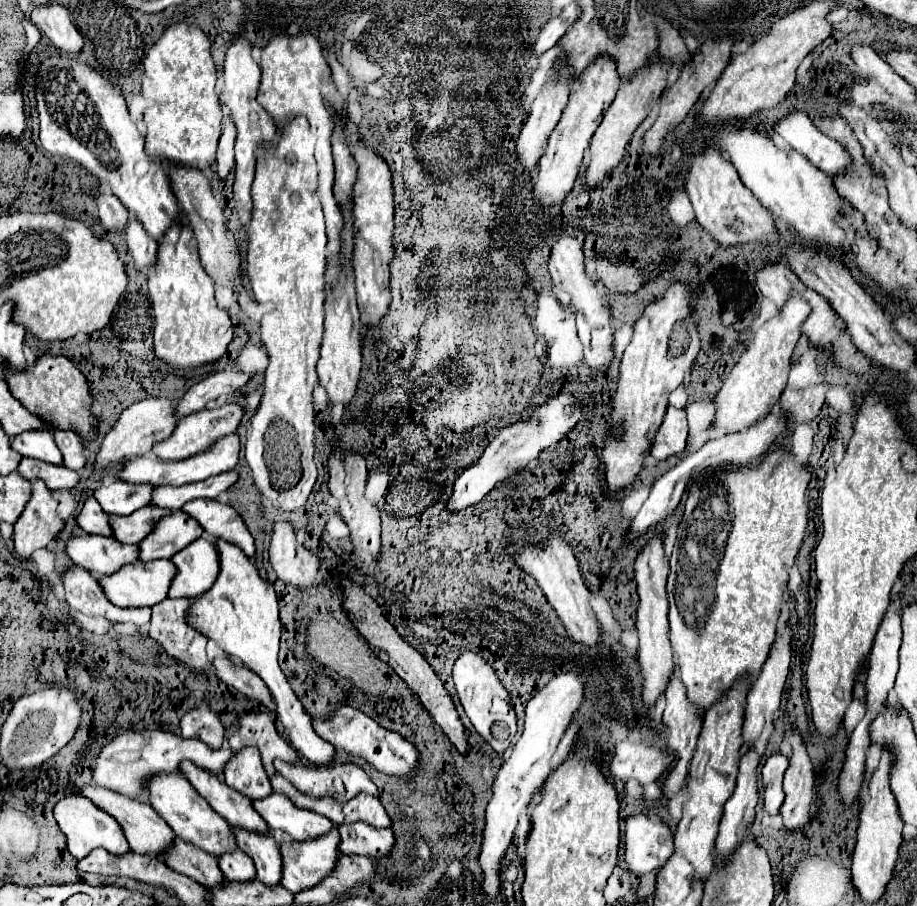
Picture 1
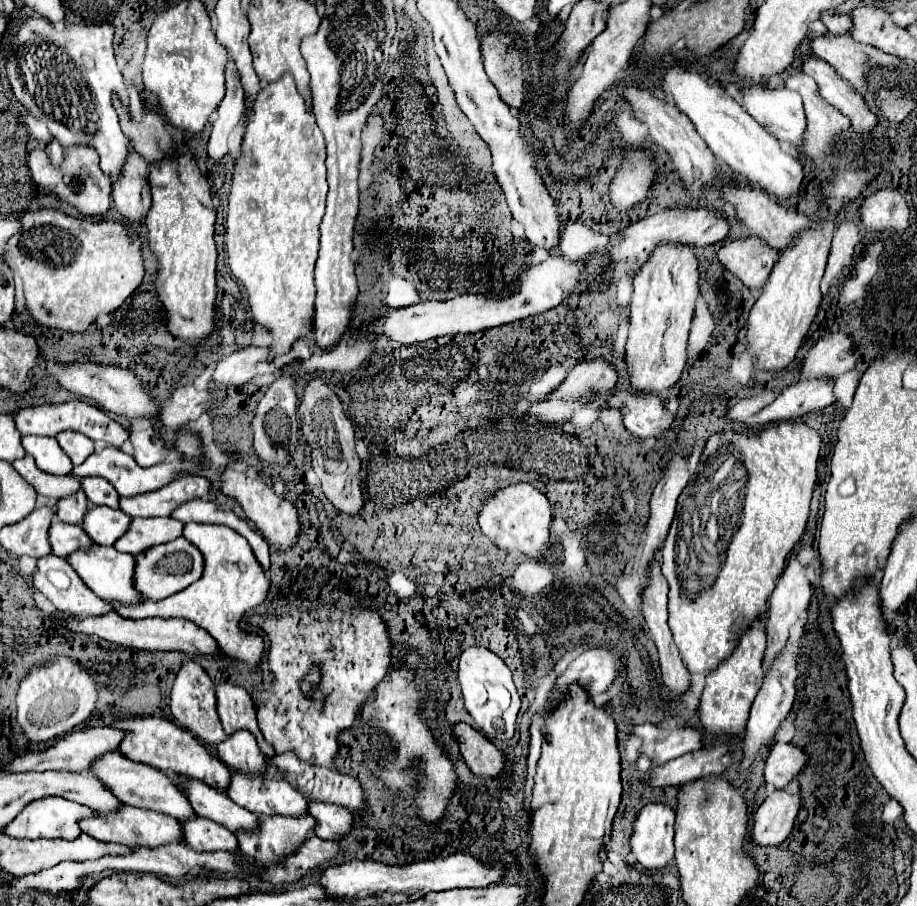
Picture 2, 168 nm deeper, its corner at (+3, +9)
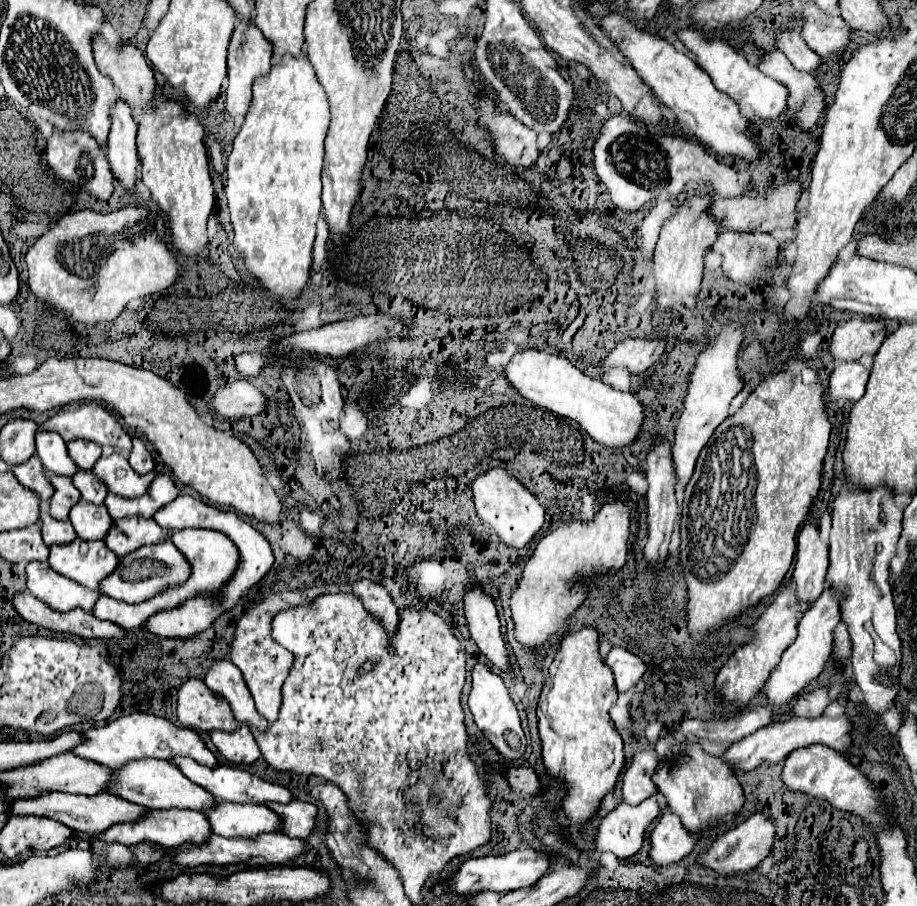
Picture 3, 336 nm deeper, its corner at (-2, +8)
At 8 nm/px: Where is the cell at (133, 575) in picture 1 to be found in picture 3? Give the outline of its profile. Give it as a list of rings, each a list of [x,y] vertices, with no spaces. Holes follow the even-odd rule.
[[[76,539],[70,545],[52,547],[48,561],[54,571],[92,591],[100,591],[100,581],[114,573],[120,565],[118,555],[114,555],[106,543],[84,539]]]

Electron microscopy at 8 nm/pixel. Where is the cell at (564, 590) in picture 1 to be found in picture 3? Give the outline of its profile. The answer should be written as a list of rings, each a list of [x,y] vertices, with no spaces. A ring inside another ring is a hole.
[[[490,469],[484,475],[476,477],[472,483],[474,503],[478,517],[490,525],[490,529],[510,547],[522,549],[544,525],[546,511],[538,503],[536,495],[528,491],[518,479],[508,475],[504,469]]]

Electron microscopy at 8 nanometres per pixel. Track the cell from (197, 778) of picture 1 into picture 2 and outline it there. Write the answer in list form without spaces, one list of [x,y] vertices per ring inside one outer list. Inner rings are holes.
[[[133,716],[125,720],[113,720],[109,726],[125,734],[125,740],[121,742],[121,746],[117,746],[117,752],[121,752],[125,758],[147,766],[155,766],[157,770],[163,772],[169,770],[173,774],[185,774],[197,778],[219,792],[227,790],[229,776],[231,776],[229,768],[217,756],[213,756],[189,730],[157,716]]]

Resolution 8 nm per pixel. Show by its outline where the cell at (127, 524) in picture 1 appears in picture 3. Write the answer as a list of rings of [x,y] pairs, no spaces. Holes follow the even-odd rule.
[[[80,501],[70,511],[70,521],[76,529],[76,535],[84,541],[104,539],[114,523],[108,509],[104,505],[92,505],[86,501]]]

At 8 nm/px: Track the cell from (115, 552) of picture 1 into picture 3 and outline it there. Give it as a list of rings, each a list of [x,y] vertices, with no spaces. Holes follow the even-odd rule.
[[[42,513],[42,537],[48,547],[52,545],[68,545],[76,539],[76,531],[70,521],[56,521],[48,513]]]

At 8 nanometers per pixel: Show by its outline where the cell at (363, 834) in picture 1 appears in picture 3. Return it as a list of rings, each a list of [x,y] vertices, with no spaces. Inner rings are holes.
[[[294,799],[294,803],[288,803],[286,807],[276,807],[274,811],[278,811],[282,815],[282,819],[286,817],[284,833],[290,837],[308,839],[310,833],[316,829],[318,807],[314,803],[304,803],[304,801]]]

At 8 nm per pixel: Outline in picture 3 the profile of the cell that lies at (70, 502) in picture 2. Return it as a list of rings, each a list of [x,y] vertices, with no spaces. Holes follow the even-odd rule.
[[[50,475],[50,481],[54,485],[54,497],[50,501],[50,515],[58,521],[68,521],[70,509],[82,499],[80,491],[74,487],[72,479],[66,479],[62,475]]]

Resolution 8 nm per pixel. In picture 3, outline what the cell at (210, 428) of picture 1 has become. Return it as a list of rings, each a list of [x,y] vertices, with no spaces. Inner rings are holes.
[[[134,437],[132,443],[134,443],[132,453],[130,453],[130,465],[132,465],[132,469],[136,473],[140,473],[140,475],[150,473],[154,469],[154,459],[152,459],[150,451],[146,449],[146,445],[138,437]]]

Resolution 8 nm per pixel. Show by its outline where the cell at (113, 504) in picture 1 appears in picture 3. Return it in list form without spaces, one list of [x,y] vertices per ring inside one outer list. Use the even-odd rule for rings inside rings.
[[[78,471],[74,477],[72,477],[74,485],[80,489],[82,493],[82,499],[88,501],[88,503],[94,503],[94,505],[104,505],[104,499],[108,495],[108,487],[106,483],[102,483],[102,479],[98,479],[92,471]]]

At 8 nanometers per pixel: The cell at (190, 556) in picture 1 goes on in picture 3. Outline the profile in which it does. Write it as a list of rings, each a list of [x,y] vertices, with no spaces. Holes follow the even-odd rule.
[[[166,539],[164,543],[146,545],[122,557],[118,571],[114,571],[114,575],[108,575],[108,579],[102,581],[102,595],[110,595],[126,603],[144,603],[170,587],[184,585],[190,577],[190,571],[192,571],[192,565],[186,559],[186,555],[178,551],[178,547],[174,547],[170,539]]]

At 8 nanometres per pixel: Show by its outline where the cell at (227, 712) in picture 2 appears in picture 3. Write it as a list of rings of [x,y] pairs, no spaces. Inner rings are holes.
[[[216,661],[210,667],[210,671],[206,673],[204,683],[230,703],[236,723],[248,723],[248,725],[256,727],[260,733],[266,731],[268,723],[266,723],[266,719],[262,719],[262,715],[258,715],[258,711],[254,707],[254,699],[242,679],[242,673],[238,671],[238,667],[234,663]]]

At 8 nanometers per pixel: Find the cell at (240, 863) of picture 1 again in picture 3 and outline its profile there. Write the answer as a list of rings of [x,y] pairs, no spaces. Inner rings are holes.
[[[166,809],[166,811],[154,811],[150,819],[142,819],[142,823],[120,823],[110,827],[110,831],[104,831],[98,835],[104,841],[120,841],[128,845],[136,845],[142,841],[154,841],[164,847],[180,847],[186,843],[192,845],[204,845],[212,837],[212,827],[210,821],[206,819],[204,813],[192,811],[192,809]]]

